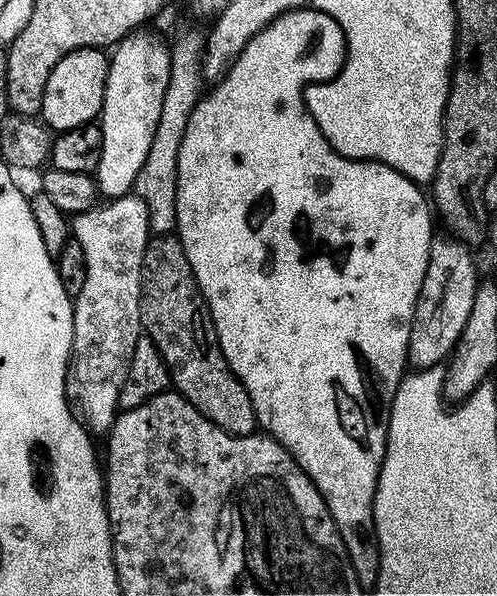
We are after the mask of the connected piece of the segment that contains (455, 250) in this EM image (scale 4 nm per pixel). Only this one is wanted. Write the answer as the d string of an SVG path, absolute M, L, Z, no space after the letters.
M434 236L429 248L427 271L417 297L411 335L407 342L408 364L421 371L440 366L440 361L445 356L446 360L456 350L473 310L475 291L479 284L477 269L469 254L470 246L456 236L446 236Z

